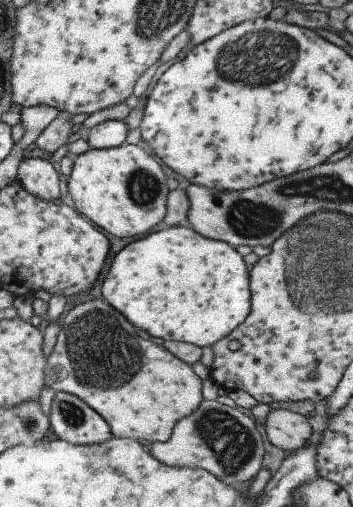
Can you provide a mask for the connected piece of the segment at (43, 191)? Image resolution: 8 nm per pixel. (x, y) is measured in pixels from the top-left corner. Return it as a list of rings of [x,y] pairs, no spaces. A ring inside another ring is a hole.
[[[23,155],[17,166],[16,180],[35,198],[49,202],[59,200],[59,176],[48,160]]]

